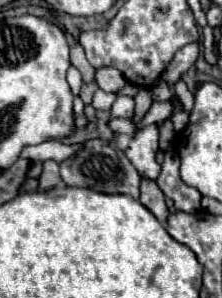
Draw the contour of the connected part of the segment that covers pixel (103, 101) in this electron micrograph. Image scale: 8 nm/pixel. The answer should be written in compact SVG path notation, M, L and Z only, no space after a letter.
M97 89L97 93L93 95L93 107L95 109L107 109L113 105L113 99L115 99L113 93L105 93L105 91Z

